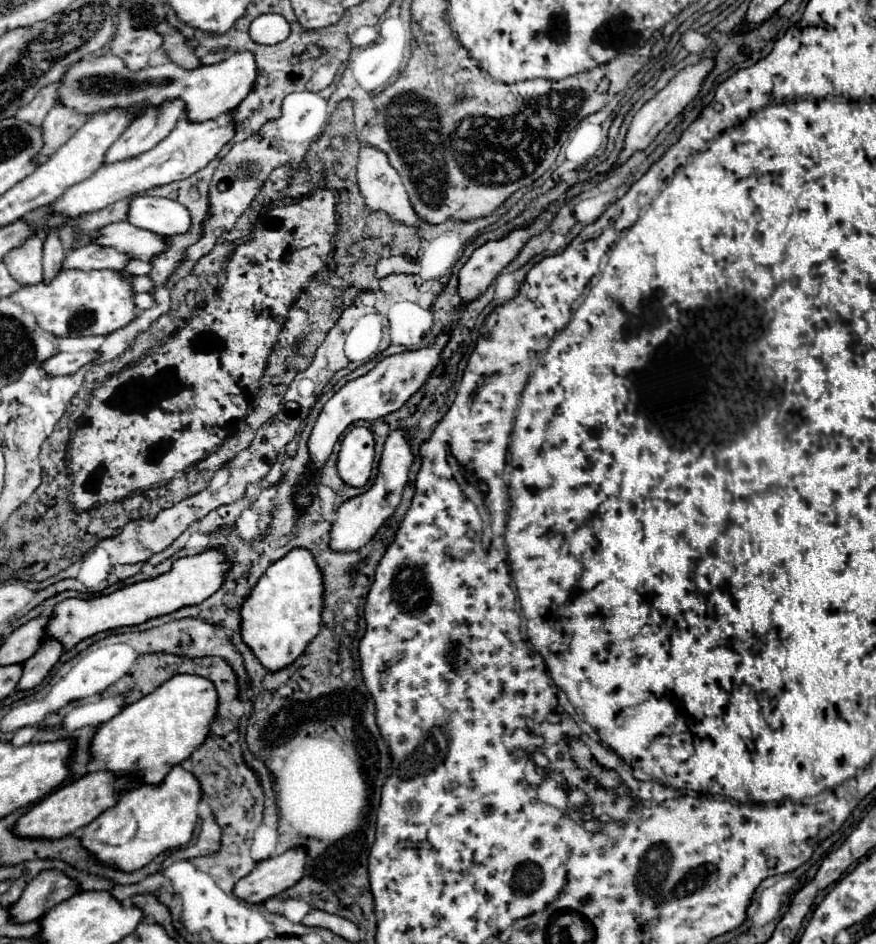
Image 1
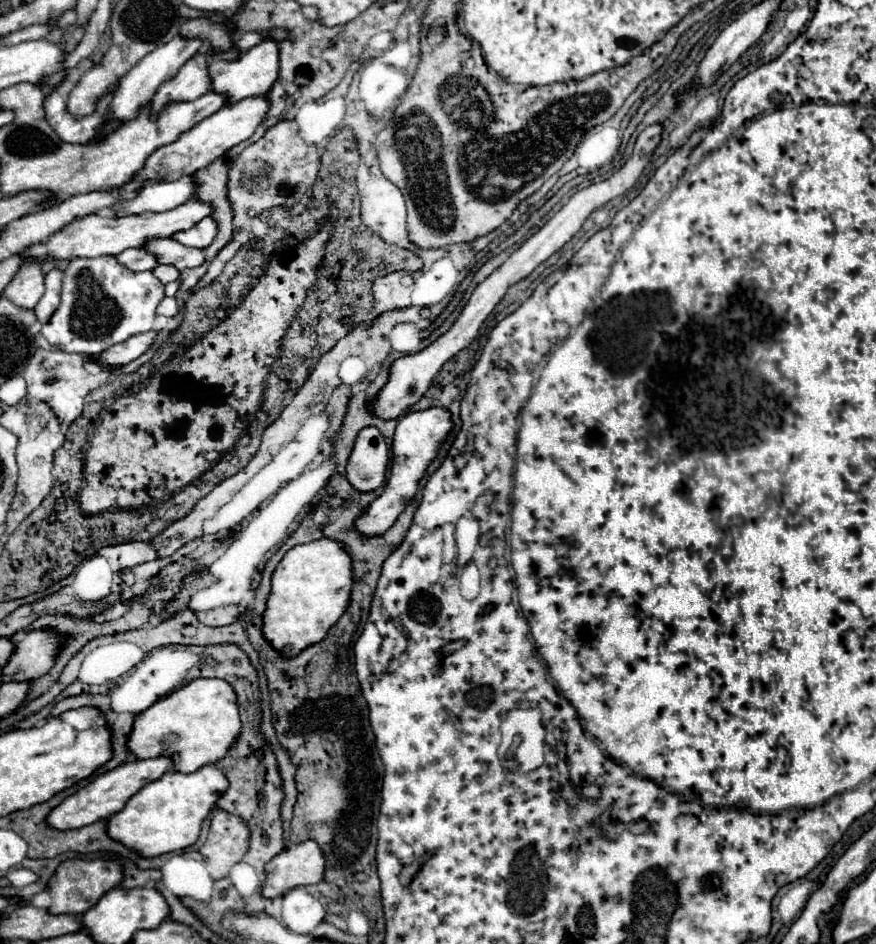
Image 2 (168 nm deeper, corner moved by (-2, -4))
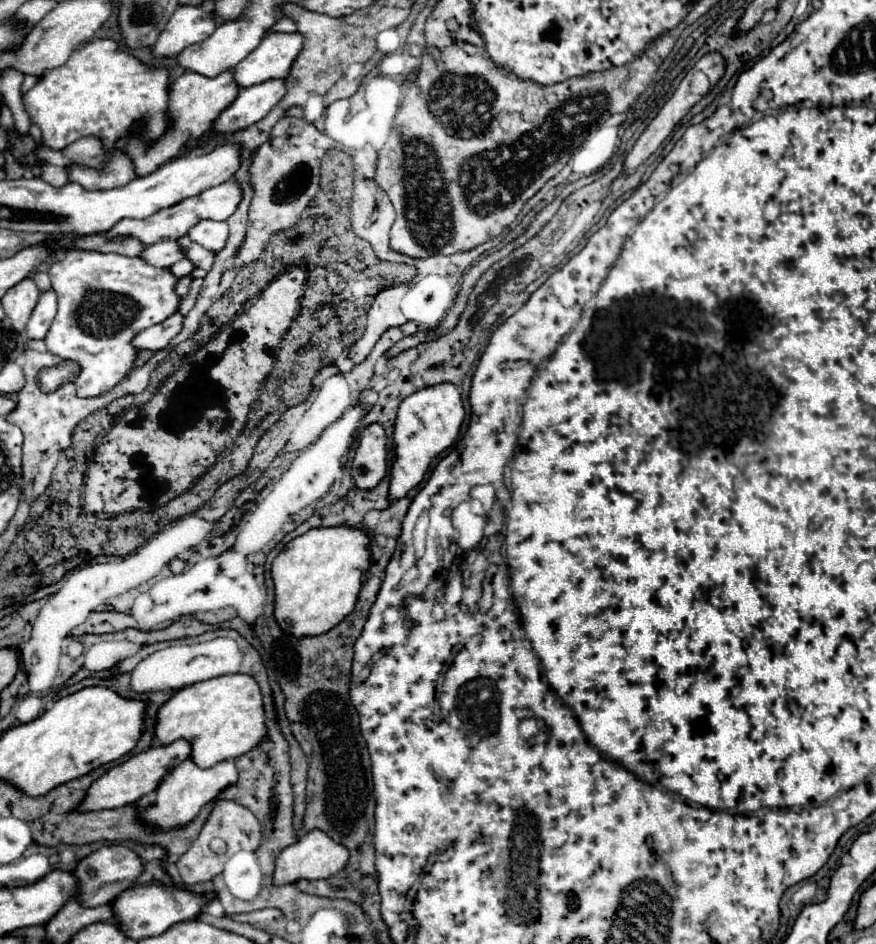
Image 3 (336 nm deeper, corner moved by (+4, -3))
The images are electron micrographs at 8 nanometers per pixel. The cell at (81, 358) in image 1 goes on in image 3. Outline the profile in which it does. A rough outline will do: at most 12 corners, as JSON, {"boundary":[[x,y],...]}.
{"boundary":[[183,314],[137,334],[137,348],[161,350],[183,328]]}

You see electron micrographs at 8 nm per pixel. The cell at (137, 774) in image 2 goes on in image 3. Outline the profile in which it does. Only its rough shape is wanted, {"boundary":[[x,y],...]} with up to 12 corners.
{"boundary":[[191,742],[153,746],[91,784],[85,808],[121,808],[153,792]]}

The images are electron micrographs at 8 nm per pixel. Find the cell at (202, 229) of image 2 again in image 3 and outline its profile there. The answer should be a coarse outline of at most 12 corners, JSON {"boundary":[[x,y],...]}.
{"boundary":[[201,220],[189,238],[211,252],[223,250],[227,222]]}

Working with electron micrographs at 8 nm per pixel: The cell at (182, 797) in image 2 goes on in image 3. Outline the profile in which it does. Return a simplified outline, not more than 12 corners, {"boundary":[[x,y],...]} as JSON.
{"boundary":[[191,758],[165,776],[161,824],[187,824],[239,778],[233,760],[203,770]]}

